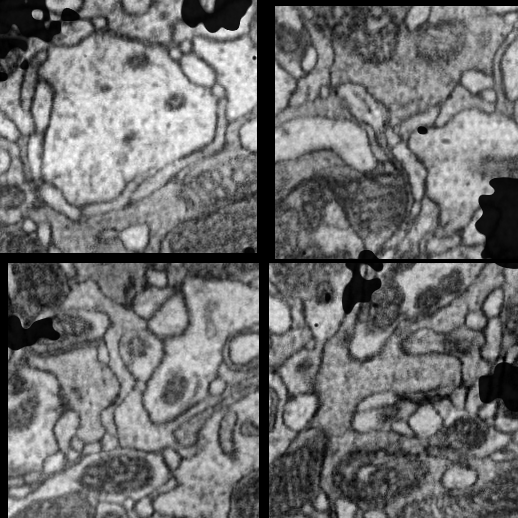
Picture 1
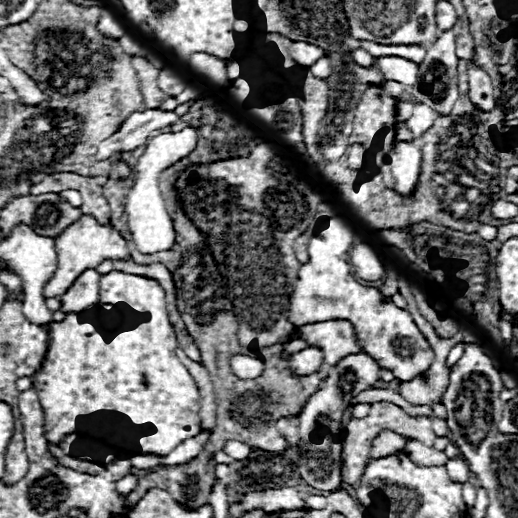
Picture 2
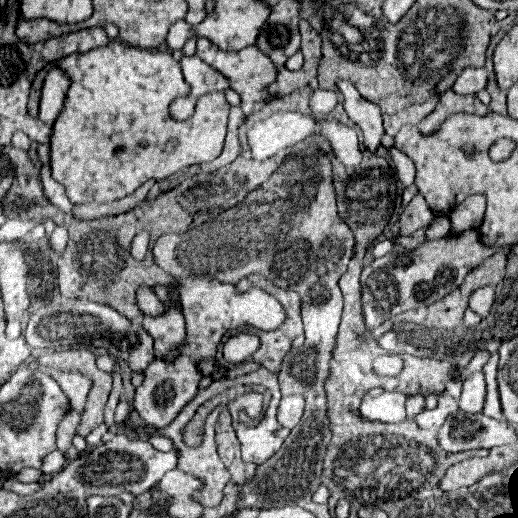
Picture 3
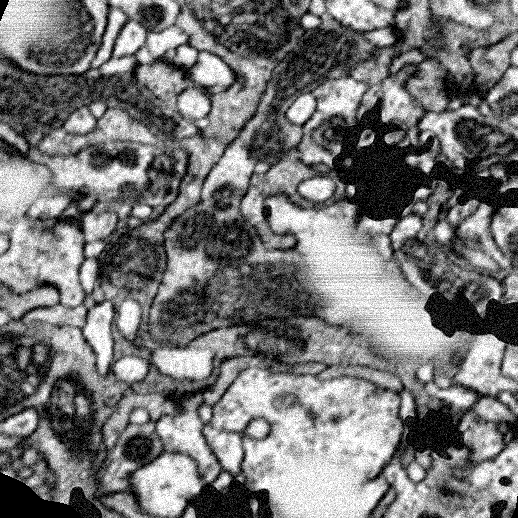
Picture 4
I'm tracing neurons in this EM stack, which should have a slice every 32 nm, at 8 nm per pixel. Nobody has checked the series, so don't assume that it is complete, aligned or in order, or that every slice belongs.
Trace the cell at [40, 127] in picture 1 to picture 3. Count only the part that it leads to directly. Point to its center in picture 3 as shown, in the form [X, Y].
[56, 85]

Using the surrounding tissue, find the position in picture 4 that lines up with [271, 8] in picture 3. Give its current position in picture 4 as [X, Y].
[134, 477]

